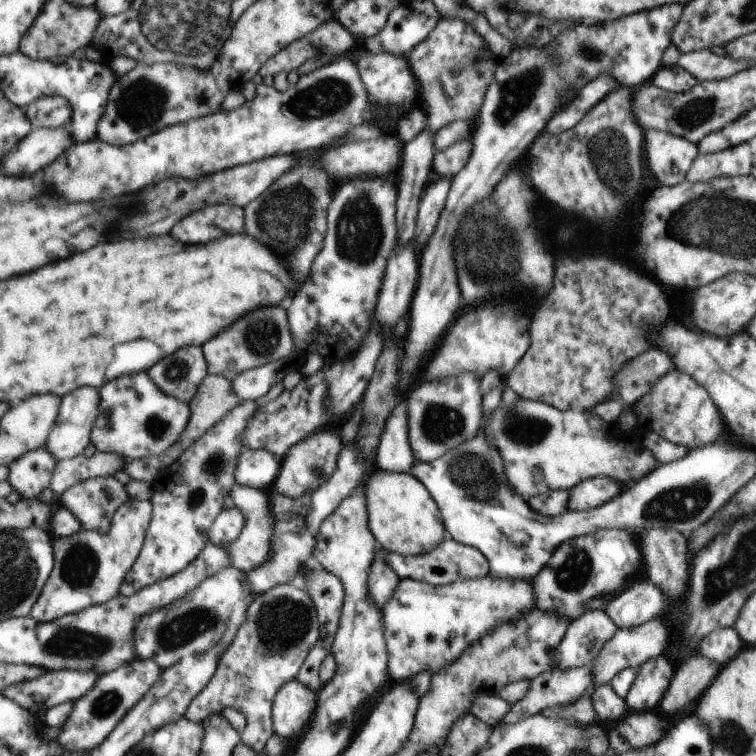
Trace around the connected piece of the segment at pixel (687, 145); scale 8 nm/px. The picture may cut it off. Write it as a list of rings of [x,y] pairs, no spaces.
[[[646,129],[647,162],[650,170],[658,174],[664,186],[674,186],[686,178],[692,162],[699,157],[699,148],[686,138],[660,131]]]

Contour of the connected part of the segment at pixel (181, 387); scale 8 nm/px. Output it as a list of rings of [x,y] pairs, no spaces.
[[[190,346],[164,358],[152,368],[152,378],[167,394],[186,403],[198,396],[209,376],[209,363],[202,346]]]

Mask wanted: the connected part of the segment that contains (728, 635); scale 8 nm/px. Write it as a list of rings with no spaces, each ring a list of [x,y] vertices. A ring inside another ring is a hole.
[[[724,628],[716,630],[716,634],[708,634],[699,646],[698,652],[708,661],[724,667],[724,664],[730,662],[740,650],[742,650],[742,640],[734,632],[734,628]]]

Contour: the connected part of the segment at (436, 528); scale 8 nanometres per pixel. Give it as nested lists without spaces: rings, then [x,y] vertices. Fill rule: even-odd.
[[[375,468],[363,482],[367,524],[378,548],[403,556],[428,553],[446,540],[442,512],[426,487],[410,473],[392,473]]]

